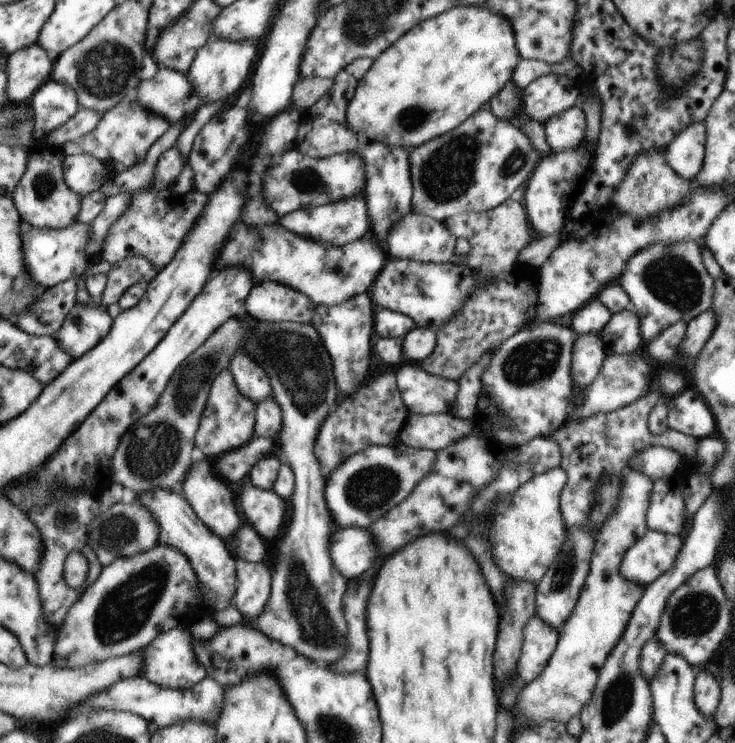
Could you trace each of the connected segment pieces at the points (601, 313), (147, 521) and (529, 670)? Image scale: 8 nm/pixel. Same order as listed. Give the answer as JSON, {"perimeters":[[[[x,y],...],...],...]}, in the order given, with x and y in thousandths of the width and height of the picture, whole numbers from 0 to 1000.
{"perimeters":[[[[805,402],[784,419],[777,441],[785,452],[808,450],[819,455],[816,450],[833,424],[823,409],[814,402]]],[[[163,674],[156,680],[139,686],[133,705],[133,716],[128,721],[120,719],[118,731],[124,739],[131,744],[136,759],[140,764],[146,763],[152,755],[166,750],[181,750],[189,744],[197,744],[215,732],[216,727],[216,708],[210,700],[205,689],[201,689],[199,681],[190,677],[169,677]]],[[[727,828],[714,840],[703,894],[703,907],[707,907],[713,921],[722,919],[740,902],[756,872],[761,851],[762,848],[747,844],[732,828]]]]}

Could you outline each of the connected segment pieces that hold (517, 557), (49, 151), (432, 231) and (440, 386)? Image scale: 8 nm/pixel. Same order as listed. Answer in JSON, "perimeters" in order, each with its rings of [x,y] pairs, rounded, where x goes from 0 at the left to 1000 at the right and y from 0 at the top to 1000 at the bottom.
{"perimeters":[[[[762,627],[744,637],[725,641],[716,651],[707,654],[701,664],[691,666],[694,681],[675,682],[667,692],[667,738],[672,759],[686,767],[699,782],[718,782],[733,785],[754,752],[763,743],[765,734],[770,729],[771,713],[767,696],[763,690],[763,659],[771,650],[771,635]]],[[[49,192],[39,197],[37,231],[20,253],[19,266],[33,300],[50,308],[86,308],[105,299],[110,266],[88,246],[84,231],[87,207],[78,197]]],[[[554,288],[547,292],[544,301],[539,301],[528,314],[528,323],[522,331],[528,331],[528,342],[536,347],[555,347],[569,353],[601,353],[615,354],[618,350],[619,318],[610,310],[604,299],[592,297],[581,291]]],[[[559,489],[539,502],[543,530],[552,549],[563,557],[612,556],[622,537],[624,514],[589,505],[571,493]]]]}

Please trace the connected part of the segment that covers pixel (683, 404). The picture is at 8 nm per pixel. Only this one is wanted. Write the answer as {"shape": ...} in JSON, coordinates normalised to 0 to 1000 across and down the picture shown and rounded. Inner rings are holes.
{"shape":[[[933,522],[922,533],[906,541],[909,546],[907,569],[910,579],[925,580],[956,591],[974,576],[971,560],[955,532],[941,522]]]}

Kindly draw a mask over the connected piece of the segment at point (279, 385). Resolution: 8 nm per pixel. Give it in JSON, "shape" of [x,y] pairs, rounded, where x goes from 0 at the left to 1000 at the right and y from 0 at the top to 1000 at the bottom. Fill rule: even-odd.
{"shape":[[[324,427],[313,428],[302,441],[294,444],[294,450],[288,450],[269,471],[265,471],[250,485],[248,493],[229,513],[229,520],[218,532],[216,541],[207,550],[207,555],[195,560],[190,571],[185,571],[185,576],[180,576],[180,581],[174,581],[174,587],[169,587],[169,592],[163,595],[163,603],[158,606],[155,619],[152,619],[155,646],[181,659],[185,668],[201,662],[210,655],[245,662],[250,638],[257,634],[259,624],[261,624],[265,587],[284,534],[287,517],[303,498],[312,498],[316,480],[325,472],[333,472],[359,497],[369,511],[369,521],[373,524],[371,536],[384,553],[384,576],[380,584],[384,603],[381,603],[381,595],[378,595],[377,608],[386,611],[380,618],[389,622],[403,641],[403,659],[397,665],[397,697],[392,711],[386,711],[384,719],[381,719],[384,727],[378,732],[378,756],[370,762],[373,767],[367,764],[369,801],[359,824],[354,825],[346,838],[337,840],[343,841],[350,849],[358,851],[365,859],[377,861],[386,869],[401,872],[418,887],[446,896],[459,892],[475,873],[473,844],[467,822],[467,805],[475,783],[453,763],[449,748],[448,727],[452,719],[449,717],[452,716],[449,708],[452,708],[453,700],[444,681],[442,641],[429,610],[429,598],[437,573],[446,563],[449,552],[465,536],[460,536],[460,522],[457,522],[456,506],[452,503],[450,479],[435,455],[434,447],[423,435],[348,432],[343,439],[328,435]]]}

